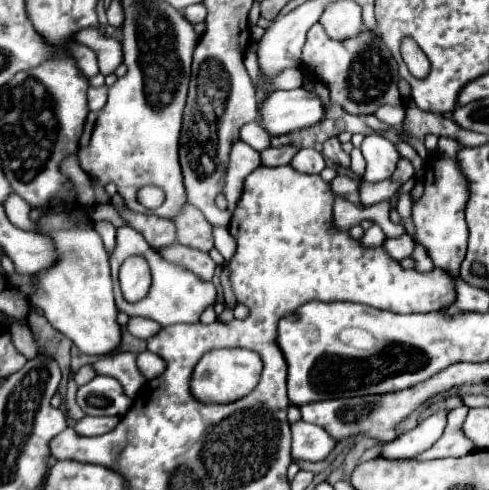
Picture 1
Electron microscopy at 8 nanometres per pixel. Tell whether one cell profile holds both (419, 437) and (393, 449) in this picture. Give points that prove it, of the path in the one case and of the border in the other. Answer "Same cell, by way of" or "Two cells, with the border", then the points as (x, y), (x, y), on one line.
Same cell, by way of (408, 446)

